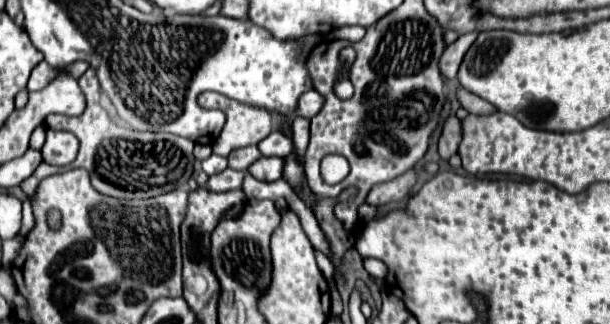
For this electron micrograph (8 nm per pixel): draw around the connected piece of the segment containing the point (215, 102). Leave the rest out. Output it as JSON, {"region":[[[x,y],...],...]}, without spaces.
{"region":[[[203,92],[197,98],[201,108],[219,108],[225,112],[227,122],[223,132],[213,144],[213,154],[227,156],[235,148],[259,144],[271,130],[271,112],[259,106],[247,106],[217,92]]]}

